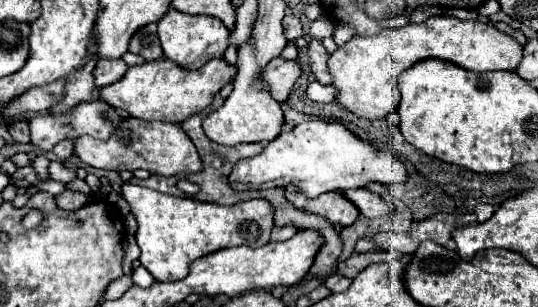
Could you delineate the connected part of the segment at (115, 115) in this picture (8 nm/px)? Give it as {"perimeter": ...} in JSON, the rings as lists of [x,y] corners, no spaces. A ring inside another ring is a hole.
{"perimeter":[[[94,99],[94,101],[86,101],[76,105],[70,113],[60,113],[60,115],[40,115],[30,119],[30,133],[32,133],[32,145],[38,147],[40,151],[52,151],[52,147],[64,139],[78,139],[82,135],[90,135],[96,139],[108,139],[118,125],[122,123],[122,111],[114,109],[112,105],[108,105],[102,99]]]}

